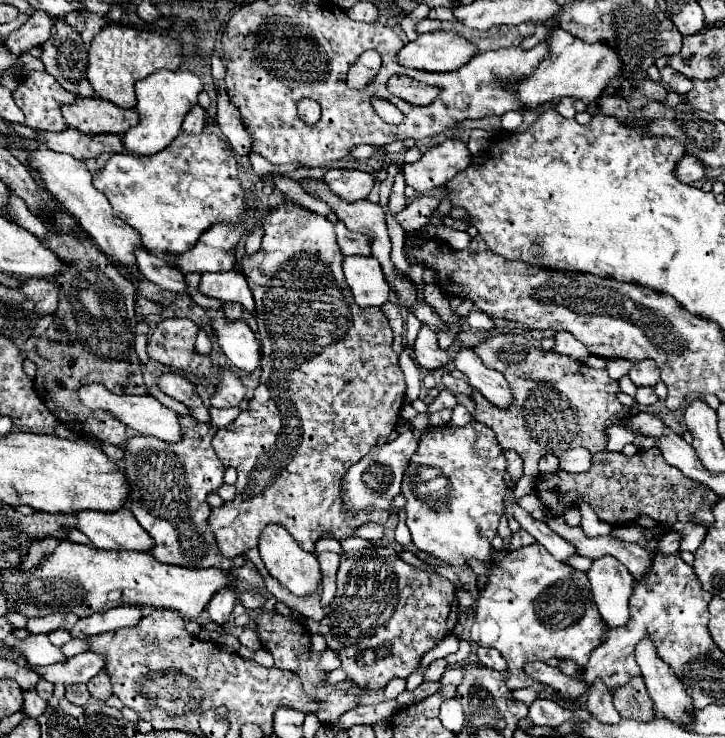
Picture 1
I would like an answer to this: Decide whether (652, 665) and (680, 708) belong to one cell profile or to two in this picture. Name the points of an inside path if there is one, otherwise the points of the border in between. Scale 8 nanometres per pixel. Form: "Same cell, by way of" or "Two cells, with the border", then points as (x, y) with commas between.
Same cell, by way of (663, 696)

